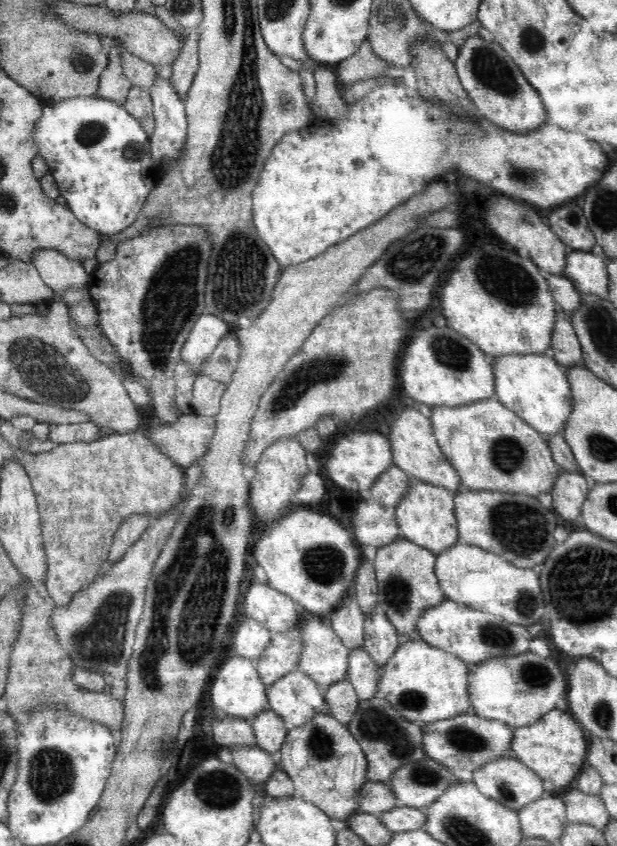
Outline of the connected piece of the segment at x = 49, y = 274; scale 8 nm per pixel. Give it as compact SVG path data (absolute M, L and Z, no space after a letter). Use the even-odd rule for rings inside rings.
M38 250L32 254L32 262L56 297L64 296L70 288L82 288L88 284L89 274L84 265L64 256L63 252Z

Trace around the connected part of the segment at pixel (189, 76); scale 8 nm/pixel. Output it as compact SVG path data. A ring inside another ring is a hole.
M200 28L190 29L188 36L185 38L184 48L176 62L172 64L173 76L169 79L170 85L178 93L182 101L186 101L194 78L198 72L199 54L198 42L200 42Z

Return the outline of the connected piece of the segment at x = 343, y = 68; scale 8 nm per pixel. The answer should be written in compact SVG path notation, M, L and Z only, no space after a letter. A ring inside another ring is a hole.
M366 37L361 47L358 48L358 52L334 66L337 89L350 87L359 81L382 77L383 73L389 68L393 68L393 66L380 59L372 51L370 41Z

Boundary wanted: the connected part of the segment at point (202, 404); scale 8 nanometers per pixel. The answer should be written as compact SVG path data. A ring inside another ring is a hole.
M196 375L193 386L192 407L194 414L200 416L217 416L221 406L221 398L227 385L212 380L204 375Z

